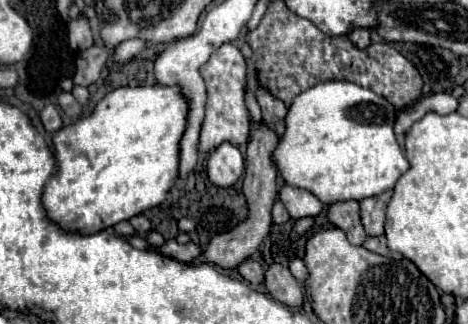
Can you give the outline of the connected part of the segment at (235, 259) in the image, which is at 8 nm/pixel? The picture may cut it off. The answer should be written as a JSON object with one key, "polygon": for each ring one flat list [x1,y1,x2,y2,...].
{"polygon":[[265,123,253,125,251,141,249,141,249,147,247,147,245,179,243,179,243,195,245,195,245,201,247,201,247,207,249,207,247,219,243,219,231,231,215,235,209,241,207,251,203,255,199,255,193,261,193,265,213,263,213,265,219,265,223,269,231,269,231,267,237,267,239,263,243,263,249,255,253,255,257,251,259,243,269,233,269,227,271,227,271,207,273,207,273,201,277,197,277,183,275,183,277,169,275,169,275,163,271,161,273,159,273,151,277,147,277,141,279,141,279,137]]}

